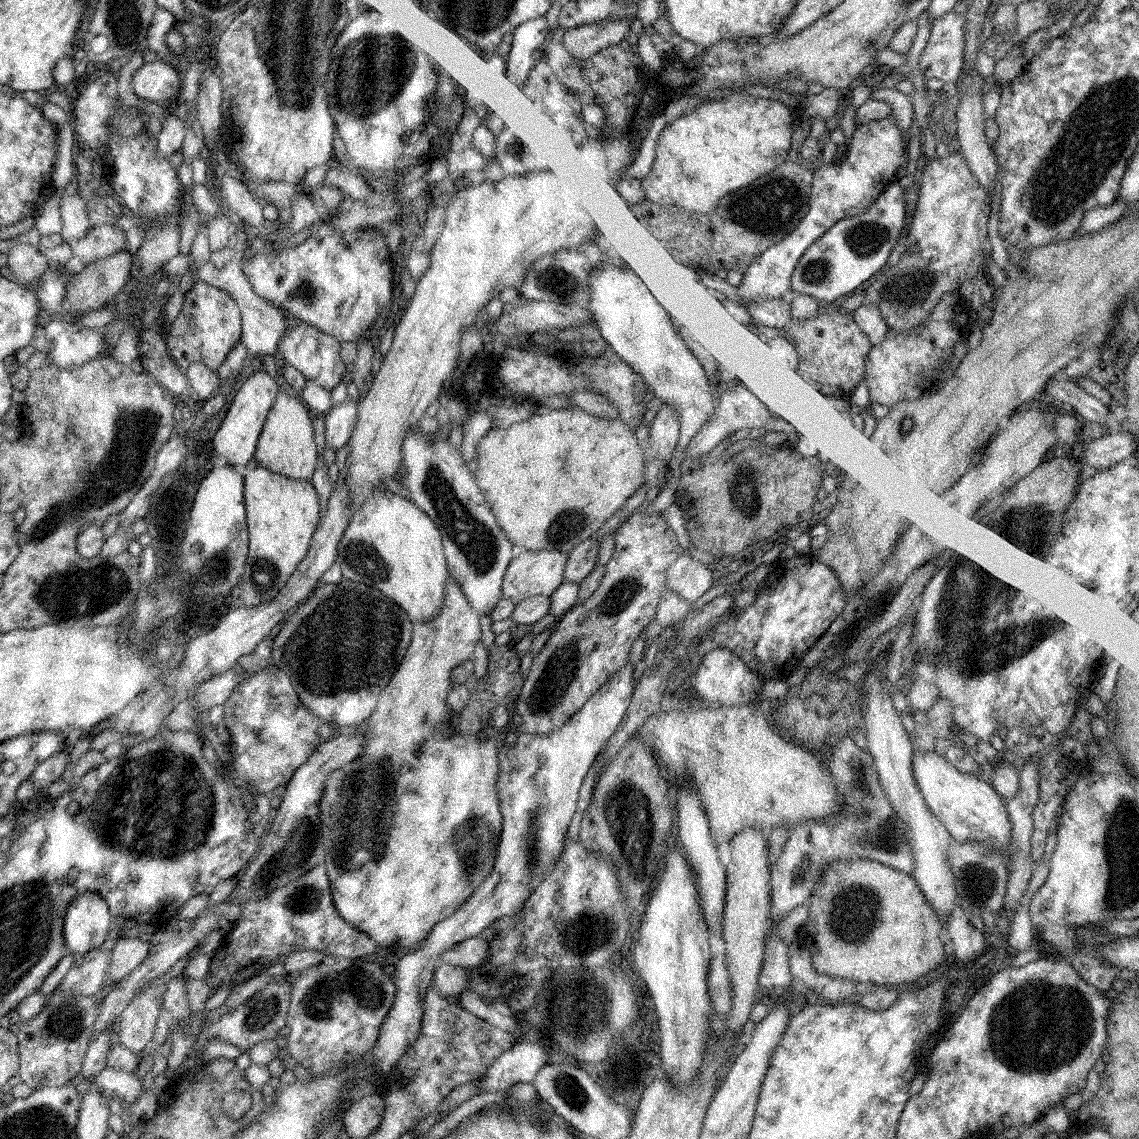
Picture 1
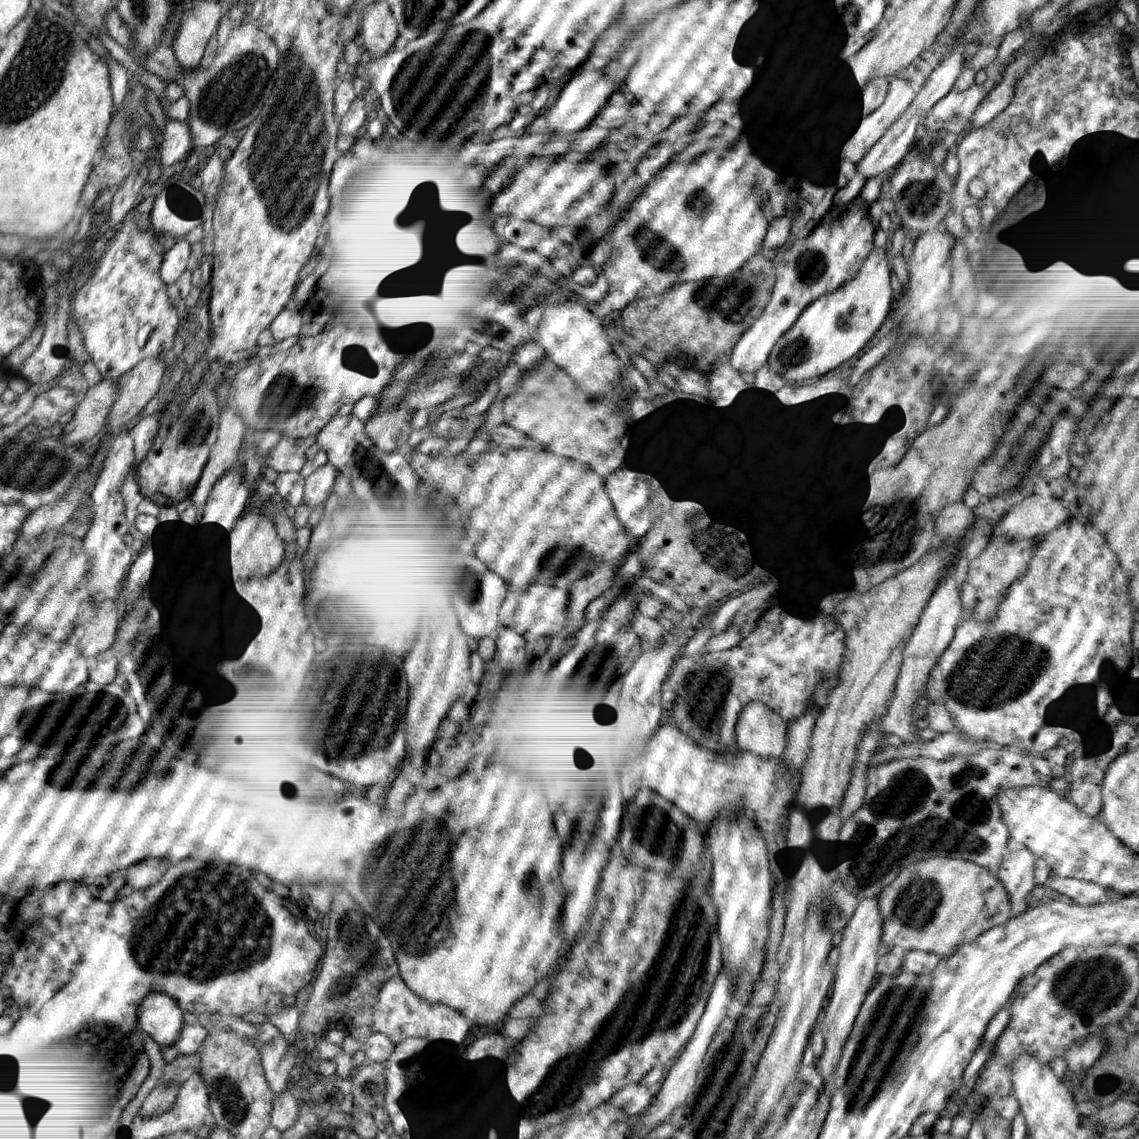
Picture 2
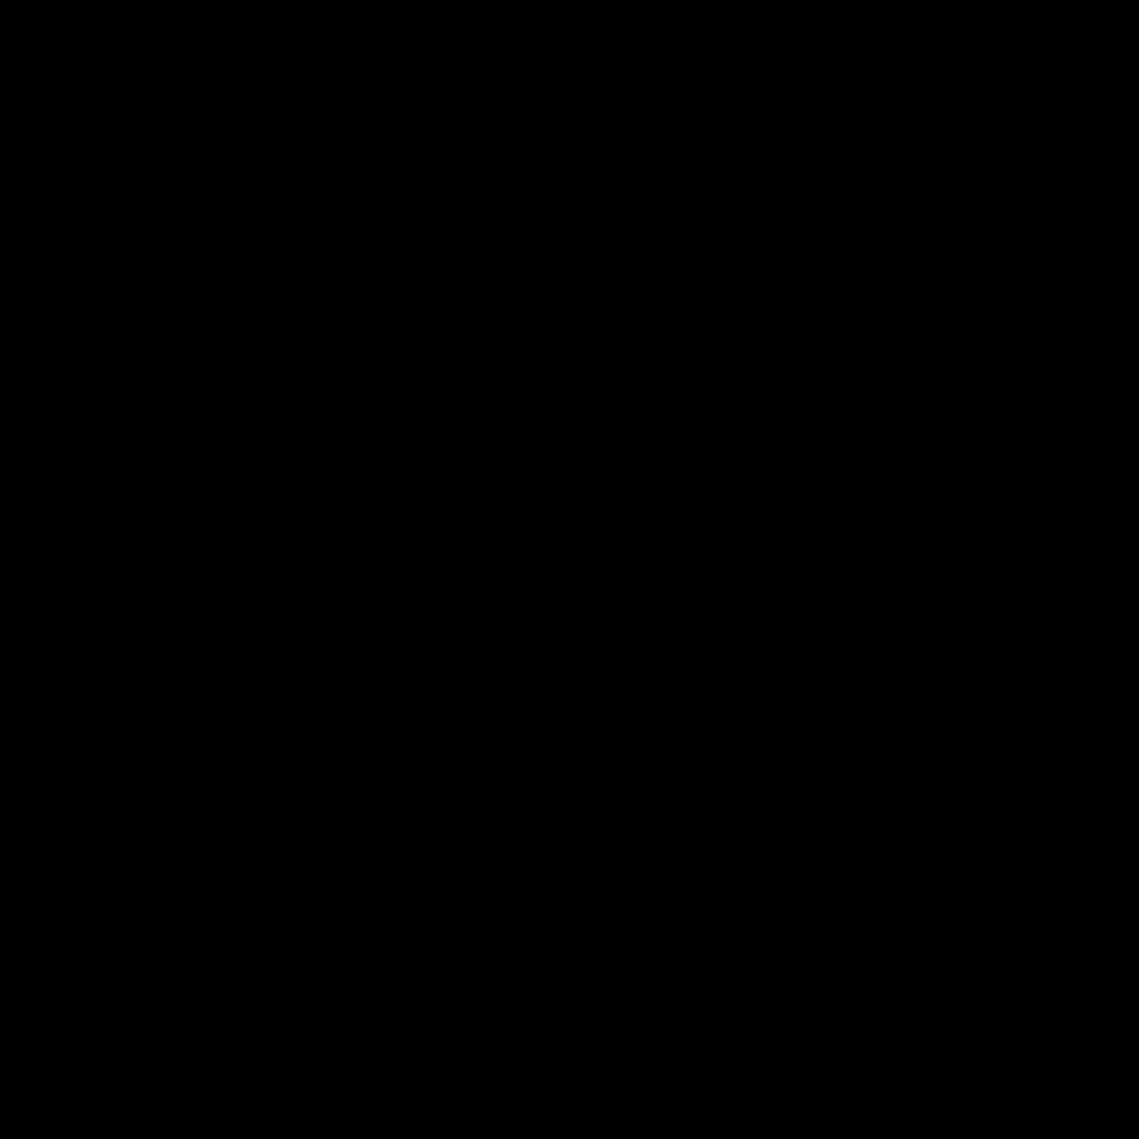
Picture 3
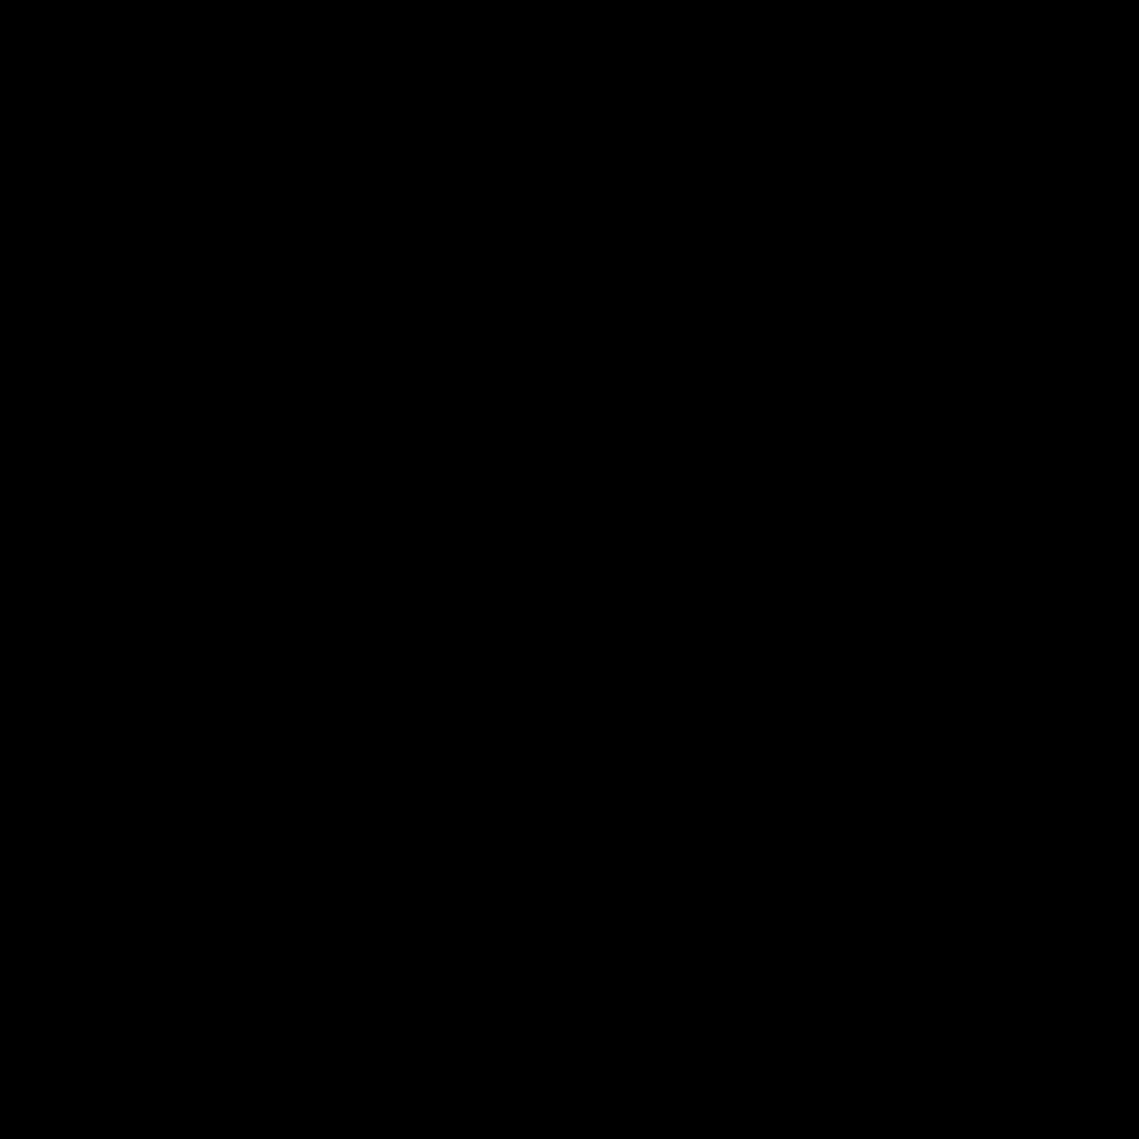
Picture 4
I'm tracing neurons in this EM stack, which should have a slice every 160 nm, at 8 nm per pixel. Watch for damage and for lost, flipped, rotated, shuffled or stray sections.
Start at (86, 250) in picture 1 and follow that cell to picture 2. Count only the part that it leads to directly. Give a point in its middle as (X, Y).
(47, 409)

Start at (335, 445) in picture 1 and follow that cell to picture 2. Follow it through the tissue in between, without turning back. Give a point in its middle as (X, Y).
(319, 486)

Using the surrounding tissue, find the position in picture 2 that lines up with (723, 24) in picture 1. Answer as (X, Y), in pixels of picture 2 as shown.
(704, 106)

